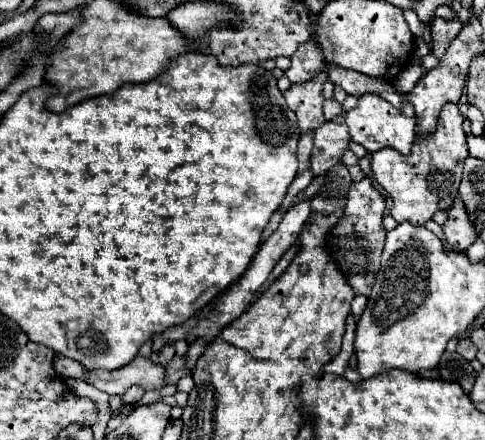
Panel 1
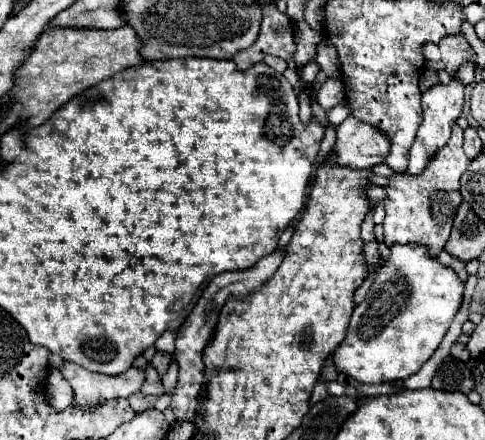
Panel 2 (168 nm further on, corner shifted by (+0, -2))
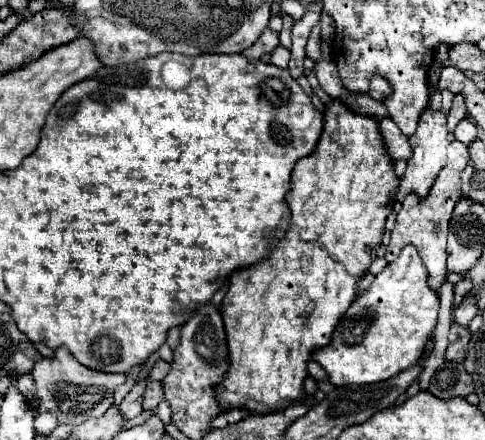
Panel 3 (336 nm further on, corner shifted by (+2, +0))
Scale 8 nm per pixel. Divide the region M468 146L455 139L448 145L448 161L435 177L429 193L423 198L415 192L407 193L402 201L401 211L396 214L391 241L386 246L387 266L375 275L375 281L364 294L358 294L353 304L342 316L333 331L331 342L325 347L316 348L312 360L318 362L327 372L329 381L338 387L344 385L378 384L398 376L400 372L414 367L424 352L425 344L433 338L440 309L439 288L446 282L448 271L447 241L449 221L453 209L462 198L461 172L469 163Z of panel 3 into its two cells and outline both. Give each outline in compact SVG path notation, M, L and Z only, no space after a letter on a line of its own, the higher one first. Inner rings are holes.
M457 139L450 142L448 145L447 164L439 171L438 176L435 177L435 183L431 185L429 193L423 198L419 198L419 195L415 192L407 193L407 196L405 196L405 199L402 201L401 211L396 214L394 227L391 231L391 241L386 246L387 252L385 252L384 257L387 263L389 263L396 260L401 250L407 244L413 244L413 247L419 253L424 268L428 270L428 284L437 291L446 282L448 275L446 267L448 254L446 247L449 221L451 221L453 209L462 198L462 180L460 174L467 167L469 160L468 146L465 146L465 144L462 144Z
M407 244L396 260L375 275L371 287L357 295L335 327L331 342L312 355L333 385L378 384L418 363L425 344L433 338L440 309L439 292L428 284L428 276L417 249Z

